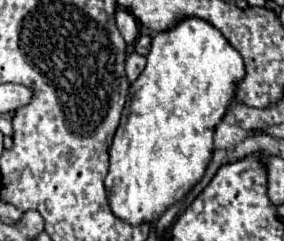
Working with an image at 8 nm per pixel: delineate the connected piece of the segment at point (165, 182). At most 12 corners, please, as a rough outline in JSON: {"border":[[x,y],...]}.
{"border":[[185,17],[153,37],[109,205],[155,221],[199,183],[245,63]]}

